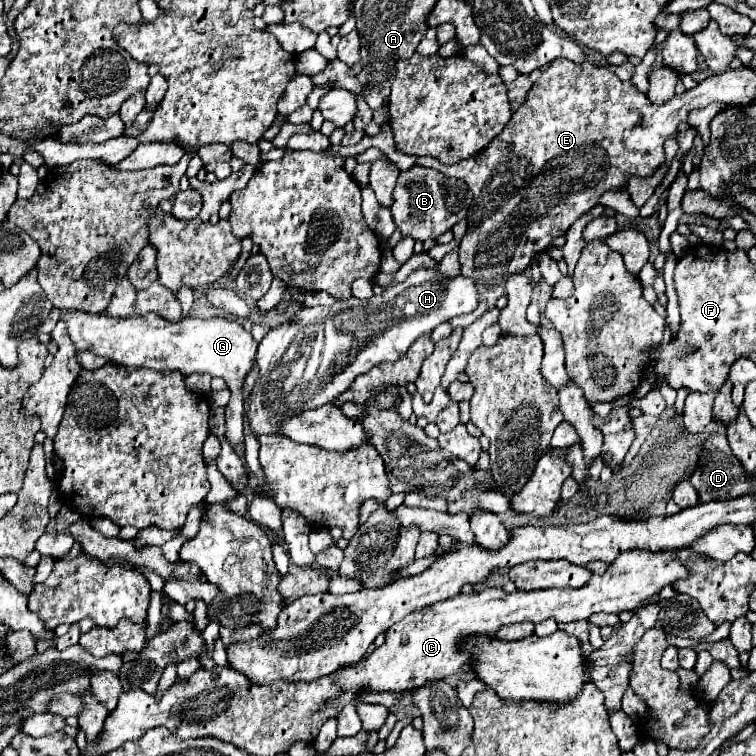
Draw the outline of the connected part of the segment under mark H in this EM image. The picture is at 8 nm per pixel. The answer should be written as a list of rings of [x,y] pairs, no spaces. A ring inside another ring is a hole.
[[[415,270],[409,274],[405,282],[389,290],[383,290],[379,294],[373,294],[367,300],[349,298],[349,300],[337,300],[333,306],[315,306],[295,312],[285,324],[279,324],[277,328],[269,330],[267,336],[259,342],[259,350],[255,358],[259,366],[259,376],[249,394],[249,410],[247,410],[251,434],[255,438],[263,434],[277,434],[281,424],[293,416],[299,416],[299,412],[331,404],[337,396],[341,396],[349,388],[349,384],[353,384],[353,380],[359,374],[365,374],[367,370],[371,370],[381,362],[399,360],[417,338],[431,334],[431,330],[441,322],[473,312],[477,308],[477,298],[479,294],[471,280],[465,280],[461,276],[457,280],[441,280],[441,274],[437,270]],[[337,320],[355,320],[355,332],[347,332],[345,328],[339,328]]]

